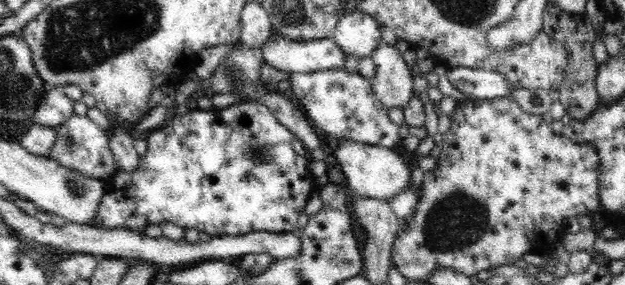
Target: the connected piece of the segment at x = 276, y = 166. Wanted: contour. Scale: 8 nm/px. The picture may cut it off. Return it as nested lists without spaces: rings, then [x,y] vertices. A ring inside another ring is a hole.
[[[240,101],[222,109],[194,108],[182,116],[168,116],[163,126],[152,130],[147,152],[139,166],[129,172],[115,172],[106,182],[106,194],[99,202],[95,226],[127,228],[144,233],[147,226],[167,221],[181,230],[195,228],[213,235],[241,236],[259,231],[284,233],[297,228],[297,218],[317,189],[309,164],[313,154],[293,131],[277,120],[271,109],[257,101]]]

